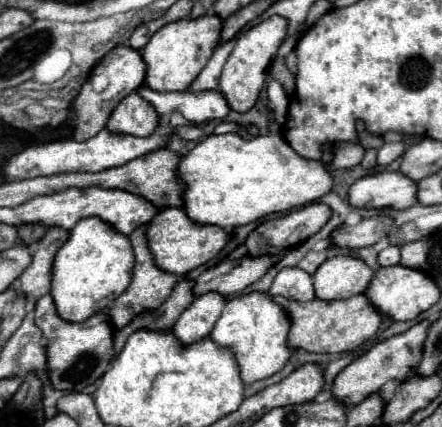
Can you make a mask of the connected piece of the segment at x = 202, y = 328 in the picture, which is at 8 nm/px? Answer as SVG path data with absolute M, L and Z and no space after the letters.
M205 293L201 297L197 297L189 309L183 311L183 315L179 317L179 321L173 327L173 333L177 337L177 341L181 345L193 345L201 339L205 339L215 321L219 319L223 307L225 307L225 297L221 297L219 293Z

